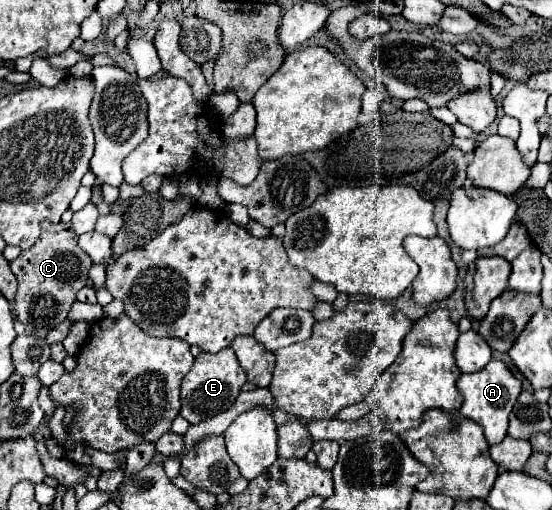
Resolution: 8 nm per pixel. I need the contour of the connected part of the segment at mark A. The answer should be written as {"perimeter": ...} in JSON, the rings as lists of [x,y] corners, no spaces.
{"perimeter":[[[490,361],[482,371],[476,373],[464,373],[458,383],[456,383],[458,391],[464,397],[464,403],[460,407],[460,413],[478,423],[484,429],[486,441],[490,445],[498,445],[502,443],[502,439],[506,437],[506,429],[508,429],[508,417],[510,411],[514,409],[514,403],[522,391],[522,383],[506,369],[506,365],[502,361]]]}

